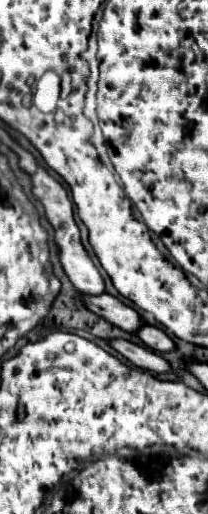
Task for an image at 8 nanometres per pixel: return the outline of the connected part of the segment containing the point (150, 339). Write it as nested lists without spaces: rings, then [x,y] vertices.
[[[146,325],[142,327],[142,331],[136,333],[144,345],[148,345],[150,349],[158,351],[158,353],[166,353],[166,351],[174,351],[176,345],[174,341],[166,335],[166,331],[158,329],[158,327],[152,327],[152,325]]]

